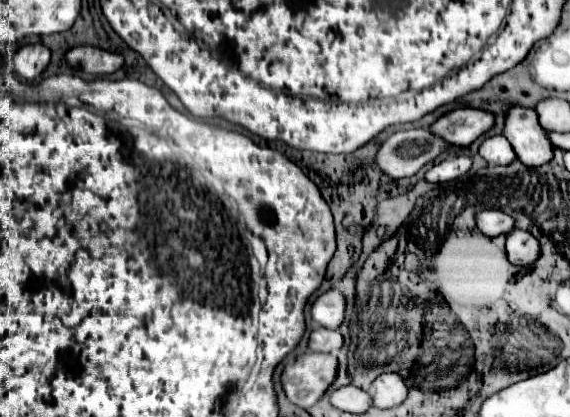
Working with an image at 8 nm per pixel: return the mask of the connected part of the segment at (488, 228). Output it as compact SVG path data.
M482 209L476 213L476 227L480 229L480 233L496 237L500 233L510 233L514 227L514 219L498 209Z

